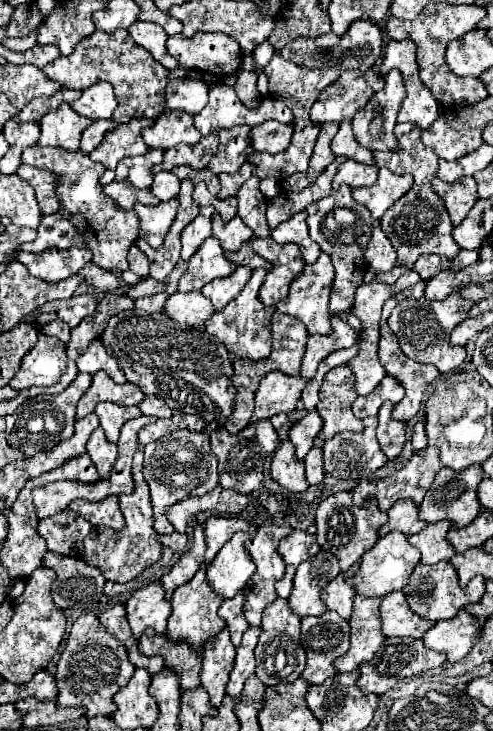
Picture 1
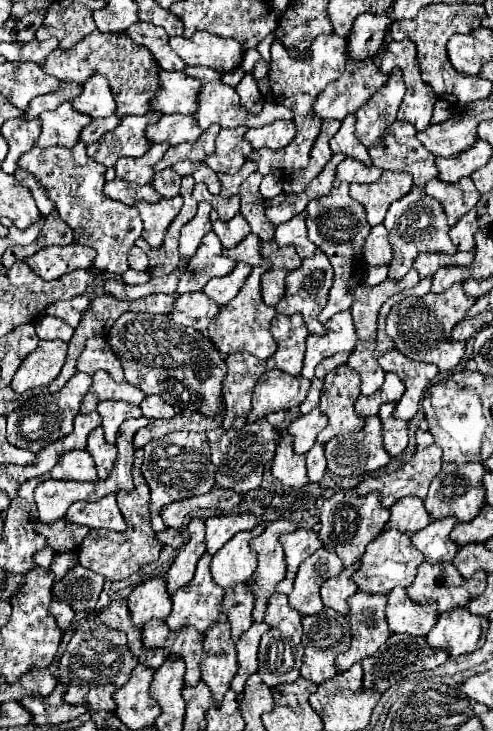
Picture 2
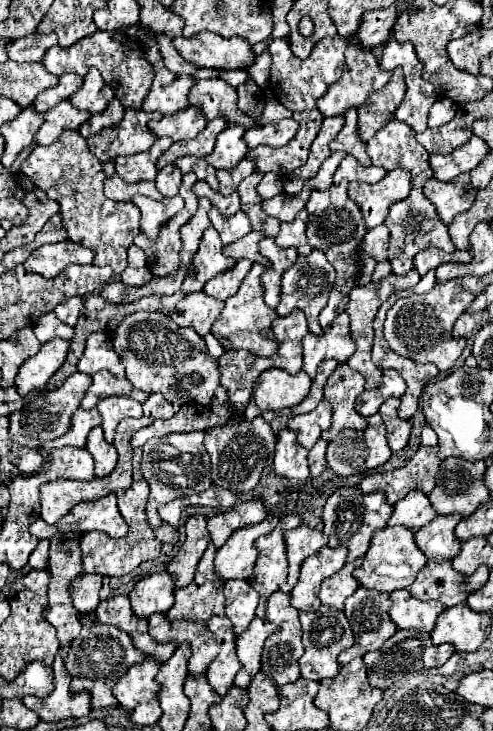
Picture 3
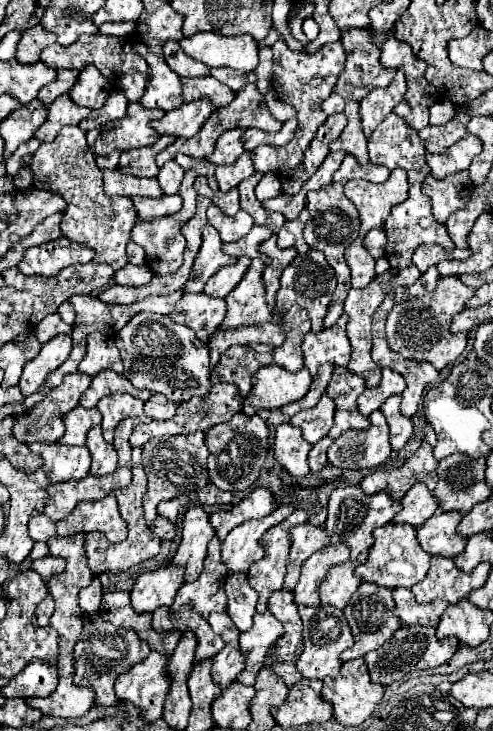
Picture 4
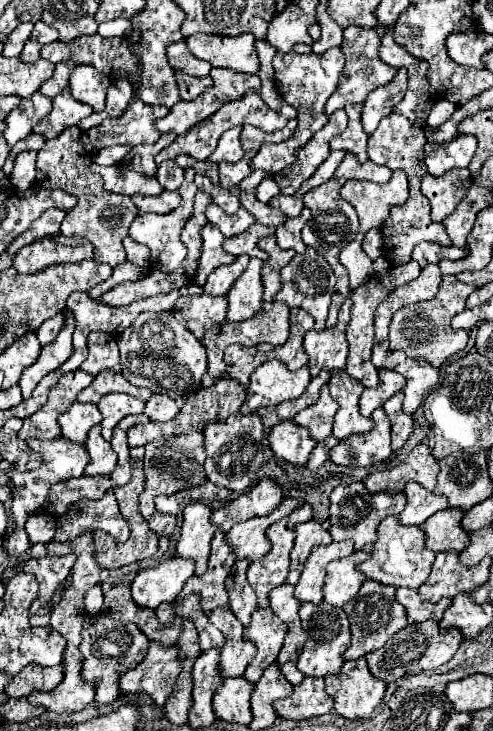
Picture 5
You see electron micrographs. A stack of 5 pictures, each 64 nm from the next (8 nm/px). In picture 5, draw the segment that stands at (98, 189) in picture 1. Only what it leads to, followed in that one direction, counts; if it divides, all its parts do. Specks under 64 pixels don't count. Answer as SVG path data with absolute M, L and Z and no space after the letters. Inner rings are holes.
M72 126L66 128L58 137L46 141L44 148L38 152L36 182L44 188L62 188L64 192L74 194L78 198L78 204L74 206L74 210L66 214L62 222L62 232L68 236L72 234L84 236L94 244L96 262L106 262L110 266L116 266L126 260L122 238L128 236L128 228L132 220L138 216L138 208L128 196L110 194L104 190L102 178L98 174L92 174L88 168L92 164L92 156L78 142L80 136L78 127Z

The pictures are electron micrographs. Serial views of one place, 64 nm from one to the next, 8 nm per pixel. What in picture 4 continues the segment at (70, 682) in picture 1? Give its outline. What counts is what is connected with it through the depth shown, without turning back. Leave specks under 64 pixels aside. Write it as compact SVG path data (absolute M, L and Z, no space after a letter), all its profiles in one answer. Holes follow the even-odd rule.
M98 614L84 616L84 630L76 644L76 674L74 682L80 686L92 686L96 692L96 704L114 706L118 704L118 696L114 692L114 682L120 674L124 674L134 664L142 662L150 654L148 642L140 640L138 634L130 628L116 628L110 622L98 618ZM100 676L100 678L96 678ZM98 680L98 682L96 682Z

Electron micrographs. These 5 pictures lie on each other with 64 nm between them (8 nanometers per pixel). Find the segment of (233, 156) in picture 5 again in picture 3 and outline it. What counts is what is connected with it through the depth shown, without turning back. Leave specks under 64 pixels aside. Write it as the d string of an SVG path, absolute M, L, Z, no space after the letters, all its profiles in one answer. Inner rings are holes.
M228 126L226 130L222 130L216 138L216 146L214 146L214 152L210 156L206 156L204 160L214 166L216 170L222 168L222 170L230 170L234 168L248 152L248 146L246 142L242 140L244 136L244 128L242 126Z

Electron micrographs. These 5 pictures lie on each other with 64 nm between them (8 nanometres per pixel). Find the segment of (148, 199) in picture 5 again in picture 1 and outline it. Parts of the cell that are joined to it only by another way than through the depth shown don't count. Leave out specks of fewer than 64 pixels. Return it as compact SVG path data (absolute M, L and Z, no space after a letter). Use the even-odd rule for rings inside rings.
M168 200L160 202L158 206L144 206L136 204L134 206L138 218L140 218L140 236L152 246L160 248L164 242L166 232L170 230L176 210L178 210L178 200Z

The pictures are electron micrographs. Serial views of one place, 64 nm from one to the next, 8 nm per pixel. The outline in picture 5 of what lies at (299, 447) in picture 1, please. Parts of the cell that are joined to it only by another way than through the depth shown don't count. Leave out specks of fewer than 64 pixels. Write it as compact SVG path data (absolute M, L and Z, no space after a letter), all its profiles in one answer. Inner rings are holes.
M324 386L320 390L320 398L316 404L300 410L296 416L294 416L294 422L308 428L312 438L316 438L318 442L328 438L332 434L332 420L334 420L334 414L338 412L338 404L336 400L332 400L330 392L328 392L328 386Z

